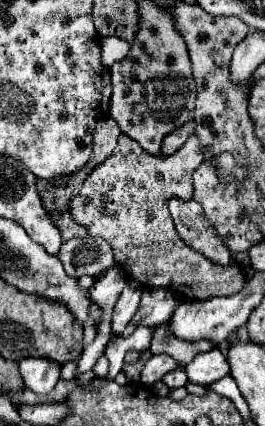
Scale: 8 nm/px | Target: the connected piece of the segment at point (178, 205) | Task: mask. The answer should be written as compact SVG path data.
M171 198L169 212L173 216L179 238L189 248L203 254L205 258L209 258L211 262L215 262L219 266L229 266L233 262L231 252L223 244L219 244L215 228L203 218L201 206L197 202L193 202L193 200L183 202L183 200Z

